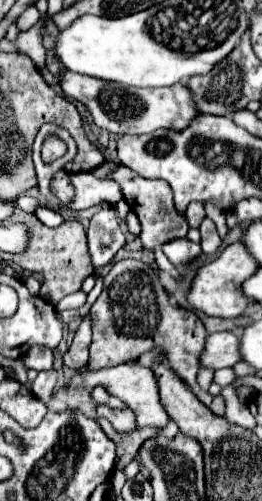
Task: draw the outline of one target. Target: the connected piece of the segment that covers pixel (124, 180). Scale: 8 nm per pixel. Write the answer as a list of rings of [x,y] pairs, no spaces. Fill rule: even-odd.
[[[124,165],[118,167],[118,169],[112,173],[112,179],[120,185],[126,203],[130,205],[130,209],[138,215],[138,219],[140,219],[140,223],[142,223],[140,239],[142,239],[142,245],[144,245],[146,249],[156,249],[156,247],[162,247],[162,245],[168,243],[168,241],[186,237],[186,233],[188,233],[186,219],[180,217],[180,215],[172,209],[172,189],[170,189],[170,185],[168,185],[166,181],[142,179],[138,173],[134,173],[132,169],[128,169],[128,167],[124,167]]]

